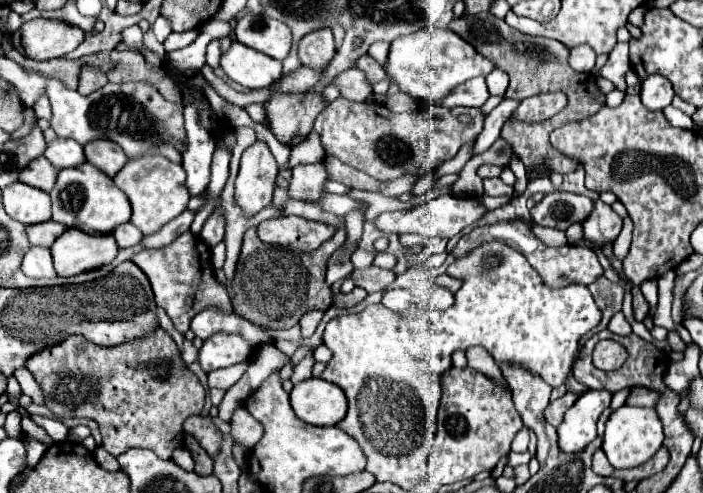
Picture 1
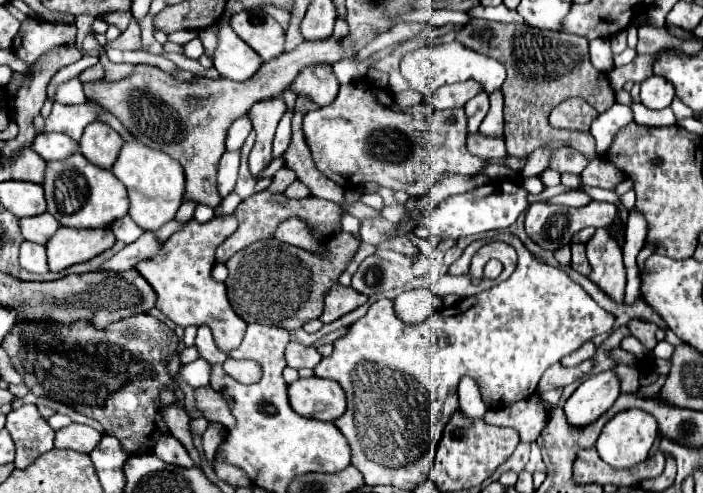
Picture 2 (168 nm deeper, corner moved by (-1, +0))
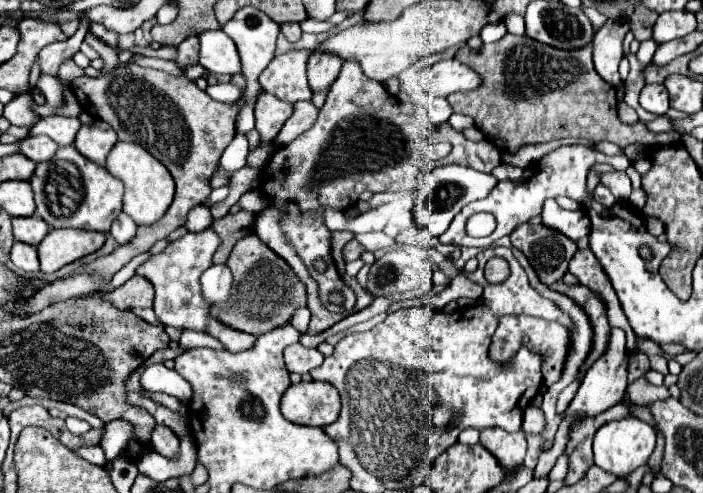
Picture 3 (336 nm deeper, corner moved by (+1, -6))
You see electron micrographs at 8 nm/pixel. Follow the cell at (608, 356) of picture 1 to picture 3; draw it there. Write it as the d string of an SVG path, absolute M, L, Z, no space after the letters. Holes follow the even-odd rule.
M637 378L627 386L627 398L633 404L649 404L655 400L665 400L669 398L669 392L665 386L653 386L645 378Z

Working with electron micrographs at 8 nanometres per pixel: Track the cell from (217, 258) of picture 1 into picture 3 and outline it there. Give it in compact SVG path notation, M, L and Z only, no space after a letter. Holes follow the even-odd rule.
M197 206L197 208L193 208L193 212L189 212L185 228L189 232L201 232L201 230L209 228L211 224L213 224L213 216L211 216L209 206Z

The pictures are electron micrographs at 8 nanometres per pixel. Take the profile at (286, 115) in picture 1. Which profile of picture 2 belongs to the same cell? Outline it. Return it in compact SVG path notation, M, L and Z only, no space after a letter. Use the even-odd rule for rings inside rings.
M331 64L323 66L305 66L291 84L295 94L307 96L311 102L319 106L327 106L335 100L339 82Z

